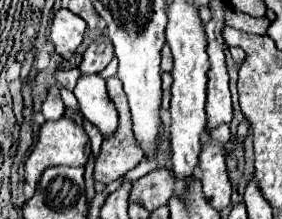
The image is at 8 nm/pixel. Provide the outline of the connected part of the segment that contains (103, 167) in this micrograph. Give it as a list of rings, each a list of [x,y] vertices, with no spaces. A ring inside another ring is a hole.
[[[118,78],[108,80],[108,94],[120,114],[120,126],[114,138],[108,138],[102,142],[100,154],[96,158],[94,180],[102,184],[110,184],[122,178],[128,170],[136,168],[144,156],[138,144],[134,142],[130,110],[128,110],[126,94],[122,90],[122,82],[118,82]]]

